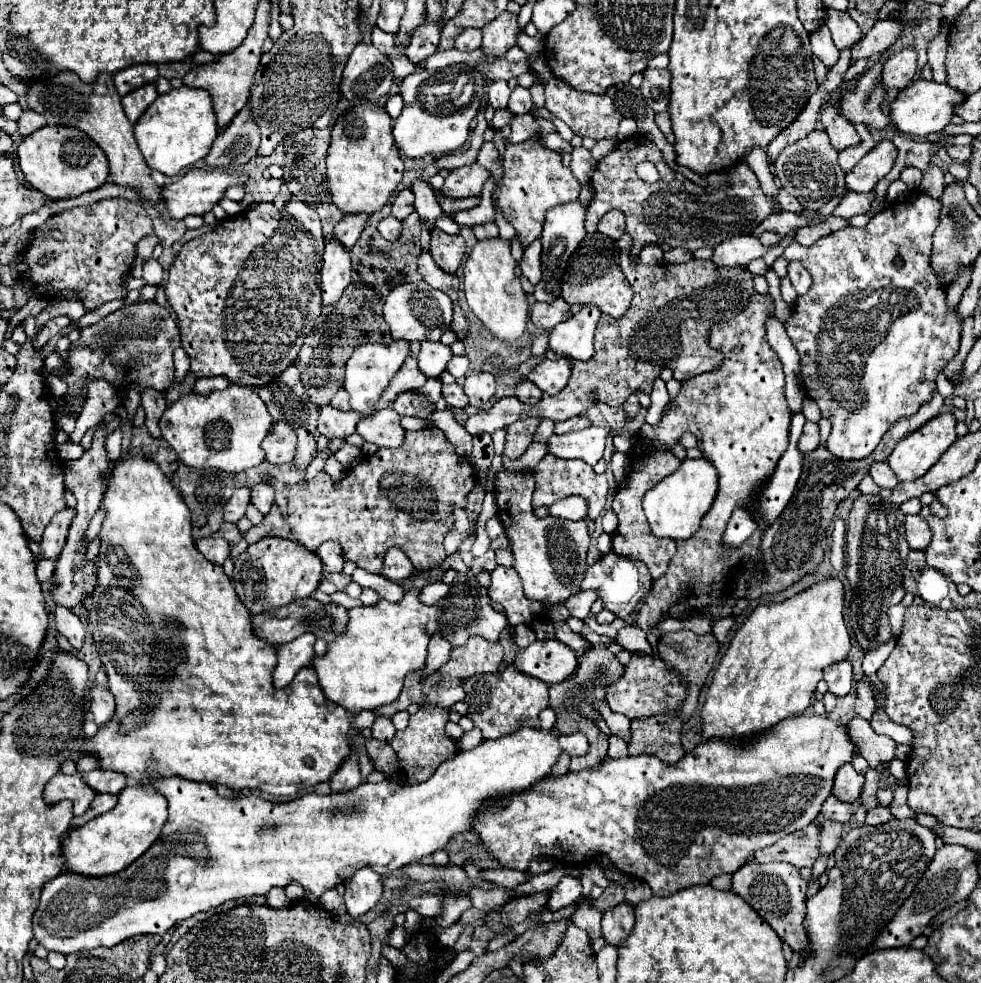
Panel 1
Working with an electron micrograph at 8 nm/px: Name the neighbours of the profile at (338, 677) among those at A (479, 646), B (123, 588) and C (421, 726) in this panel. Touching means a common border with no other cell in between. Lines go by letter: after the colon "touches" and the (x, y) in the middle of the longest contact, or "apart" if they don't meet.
A: touches (401, 690)
B: touches (325, 694)
C: apart

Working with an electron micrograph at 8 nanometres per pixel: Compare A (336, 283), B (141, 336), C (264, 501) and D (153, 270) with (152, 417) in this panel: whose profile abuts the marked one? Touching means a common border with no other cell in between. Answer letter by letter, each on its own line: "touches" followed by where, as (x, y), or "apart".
A: apart
B: touches (153, 389)
C: apart
D: apart

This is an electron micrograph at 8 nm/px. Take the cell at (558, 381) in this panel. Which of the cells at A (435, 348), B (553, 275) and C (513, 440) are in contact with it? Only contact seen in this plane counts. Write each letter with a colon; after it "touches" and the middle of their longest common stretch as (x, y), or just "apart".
A: apart
B: apart
C: apart

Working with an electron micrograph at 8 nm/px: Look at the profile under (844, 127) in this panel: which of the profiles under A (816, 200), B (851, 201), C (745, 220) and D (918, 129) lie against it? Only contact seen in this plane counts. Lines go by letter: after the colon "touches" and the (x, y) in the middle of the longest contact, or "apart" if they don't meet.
A: touches (829, 141)
B: apart
C: apart
D: apart

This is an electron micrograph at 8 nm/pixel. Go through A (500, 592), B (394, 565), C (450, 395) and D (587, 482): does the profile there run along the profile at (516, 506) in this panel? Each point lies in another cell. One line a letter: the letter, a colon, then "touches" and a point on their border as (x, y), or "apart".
A: touches (523, 589)
B: apart
C: apart
D: touches (533, 490)

